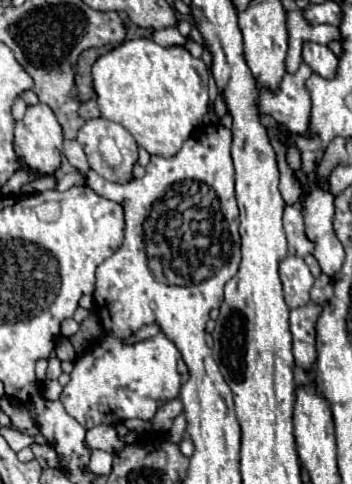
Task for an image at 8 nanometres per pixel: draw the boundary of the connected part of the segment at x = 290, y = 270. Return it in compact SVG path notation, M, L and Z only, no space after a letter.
M289 255L279 263L279 275L285 291L285 303L289 309L305 307L311 303L309 291L313 287L313 275L301 257Z

